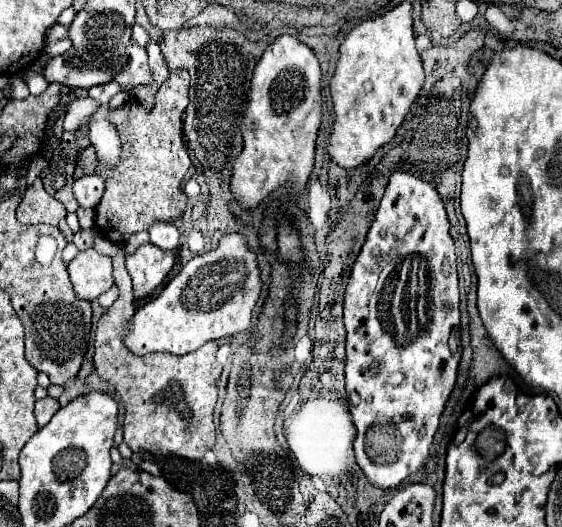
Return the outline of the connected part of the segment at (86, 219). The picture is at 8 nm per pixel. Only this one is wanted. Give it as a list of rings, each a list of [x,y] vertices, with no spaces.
[[[78,207],[76,215],[80,219],[80,227],[82,229],[92,229],[94,227],[94,209],[82,209],[82,207]]]

